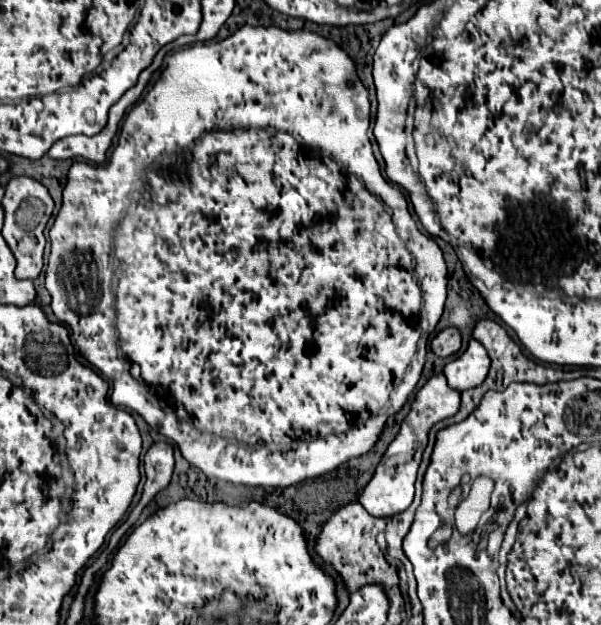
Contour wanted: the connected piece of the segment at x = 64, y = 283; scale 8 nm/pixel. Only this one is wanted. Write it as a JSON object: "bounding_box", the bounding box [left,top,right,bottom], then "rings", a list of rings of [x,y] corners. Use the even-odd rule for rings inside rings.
{"bounding_box":[45,25,447,487],"rings":[[[245,25],[245,27],[237,29],[231,37],[227,37],[225,41],[198,42],[191,47],[172,51],[167,58],[165,69],[161,71],[155,85],[129,111],[129,115],[121,127],[117,147],[113,149],[109,161],[105,165],[91,165],[91,163],[79,161],[79,163],[73,163],[73,167],[69,169],[67,183],[63,189],[63,205],[61,205],[61,209],[55,217],[53,229],[49,233],[51,235],[51,255],[49,255],[49,263],[47,263],[47,271],[45,271],[45,287],[53,299],[51,309],[59,321],[69,325],[71,335],[73,335],[79,351],[83,353],[83,357],[113,383],[115,389],[111,393],[111,401],[117,407],[131,409],[131,411],[139,413],[153,429],[157,429],[167,439],[175,441],[177,447],[181,449],[181,455],[193,467],[201,469],[205,475],[211,475],[211,477],[217,477],[223,481],[231,481],[231,483],[251,485],[251,487],[259,487],[259,485],[261,487],[289,487],[289,485],[301,483],[305,479],[313,479],[313,477],[319,477],[327,471],[333,471],[341,463],[355,459],[355,457],[361,457],[377,443],[385,421],[389,417],[393,417],[405,405],[407,397],[413,393],[413,389],[421,377],[421,371],[425,365],[427,335],[435,329],[435,325],[443,313],[445,299],[447,299],[447,267],[445,267],[443,253],[441,253],[439,245],[429,235],[419,231],[415,219],[409,213],[408,202],[403,191],[395,189],[381,175],[379,165],[377,165],[373,151],[371,151],[369,135],[367,135],[369,117],[371,117],[369,115],[369,97],[367,97],[363,83],[357,77],[355,65],[347,57],[347,53],[341,47],[337,47],[333,41],[329,41],[317,33],[305,31],[305,29],[283,31],[279,27],[249,27],[249,25]],[[109,307],[115,307],[115,319],[109,319]],[[139,365],[141,365],[141,373],[133,375],[133,367],[139,367]]]}

